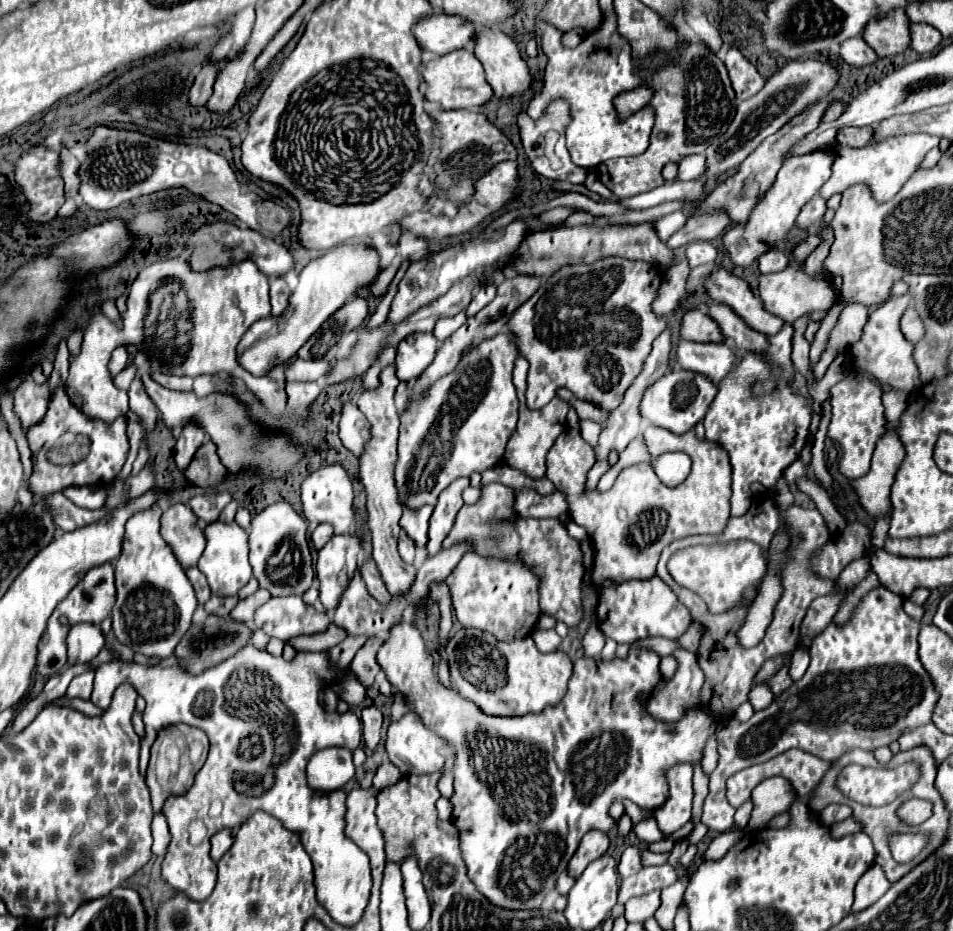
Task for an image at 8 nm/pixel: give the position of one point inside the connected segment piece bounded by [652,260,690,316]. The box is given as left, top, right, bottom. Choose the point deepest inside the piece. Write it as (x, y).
(674, 284)

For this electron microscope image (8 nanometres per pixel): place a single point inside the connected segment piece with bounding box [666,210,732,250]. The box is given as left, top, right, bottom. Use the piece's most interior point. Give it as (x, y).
(709, 225)

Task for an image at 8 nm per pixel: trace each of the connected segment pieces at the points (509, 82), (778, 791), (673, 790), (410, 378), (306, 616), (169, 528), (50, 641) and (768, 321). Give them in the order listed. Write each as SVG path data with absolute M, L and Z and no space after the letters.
M490 28L486 32L476 32L474 54L482 62L486 80L498 98L528 90L528 66L522 60L516 42L502 30Z
M778 776L766 778L752 792L754 810L752 810L752 818L746 826L746 830L766 828L774 816L788 812L790 804L794 804L796 798L798 798L798 794L786 778L778 778Z
M688 763L676 764L666 774L670 782L670 798L654 812L658 828L664 834L680 830L692 816L692 798L694 798L692 774L693 767Z
M416 332L416 336L406 336L398 344L396 354L396 376L404 382L414 382L420 372L434 360L438 350L438 340L432 332Z
M300 596L270 598L254 612L254 622L272 638L288 640L300 634L324 632L330 624L326 612L302 602Z
M172 504L160 518L162 536L172 546L174 556L182 568L190 568L204 552L204 534L198 526L198 518L186 504Z
M100 564L98 568L92 568L84 574L80 584L68 592L68 596L54 608L48 628L44 630L40 644L38 644L38 664L36 674L46 674L46 678L58 674L66 666L66 636L68 630L78 622L90 622L100 624L106 616L110 616L110 610L116 600L116 588L114 588L114 566L112 564Z
M716 270L706 280L706 290L714 302L730 306L756 332L770 336L772 332L780 332L786 324L778 316L764 310L762 300L752 294L750 286L742 278L736 278L726 270Z

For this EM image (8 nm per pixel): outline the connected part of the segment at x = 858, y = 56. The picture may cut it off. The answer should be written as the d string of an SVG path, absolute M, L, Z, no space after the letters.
M848 38L846 42L842 42L842 52L840 52L842 60L850 66L856 66L856 68L864 68L864 66L872 66L878 56L876 52L860 38Z

